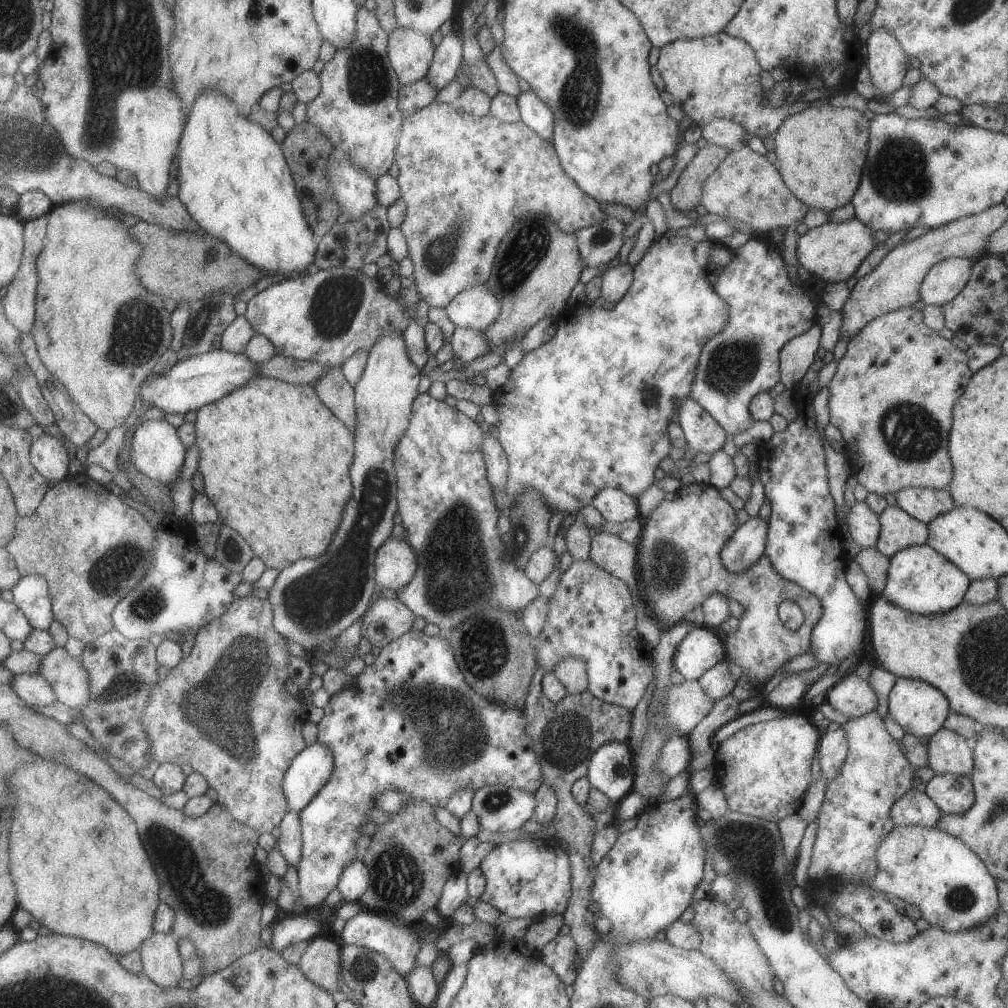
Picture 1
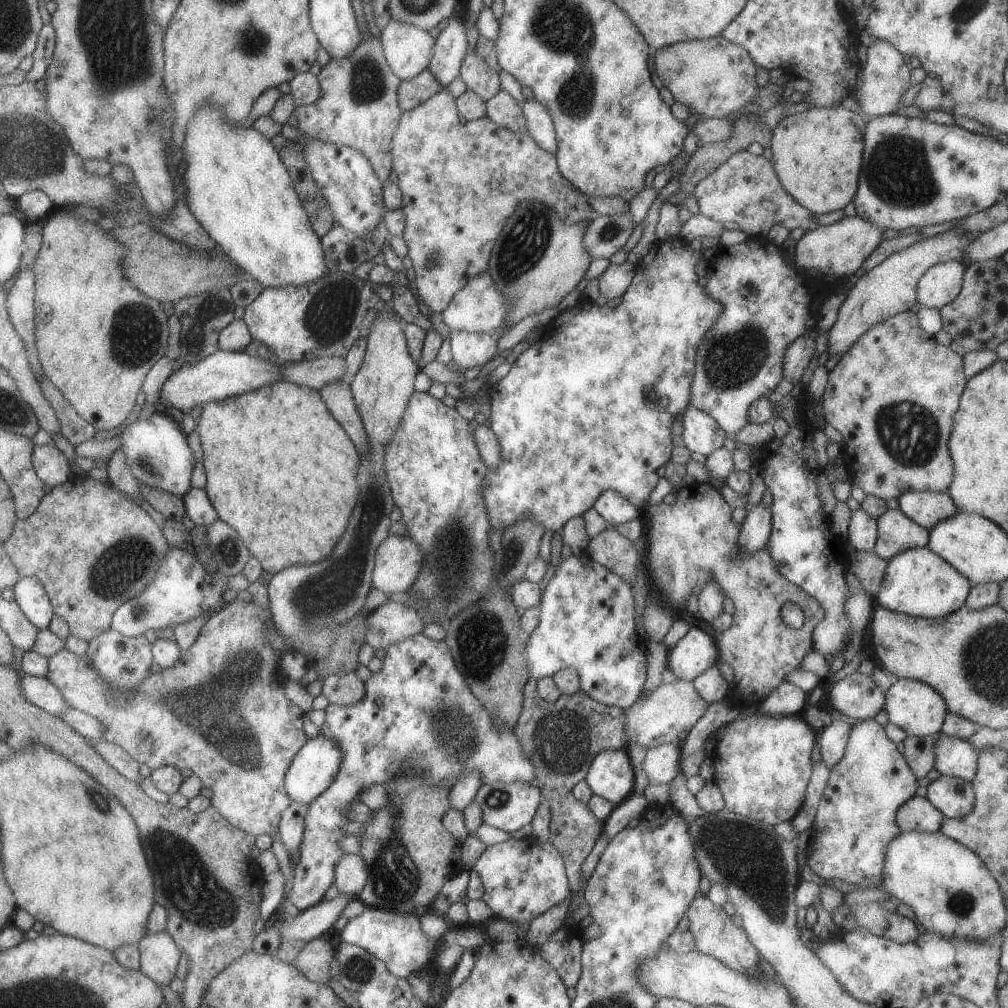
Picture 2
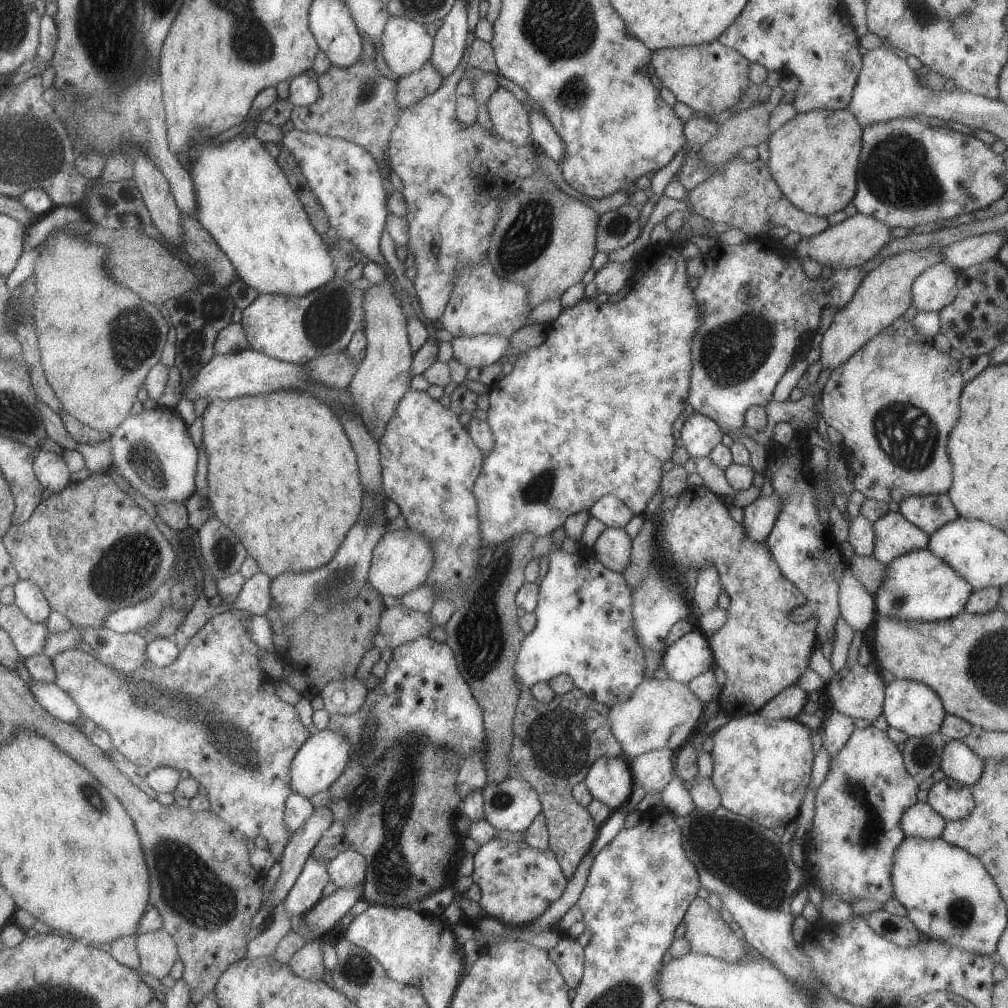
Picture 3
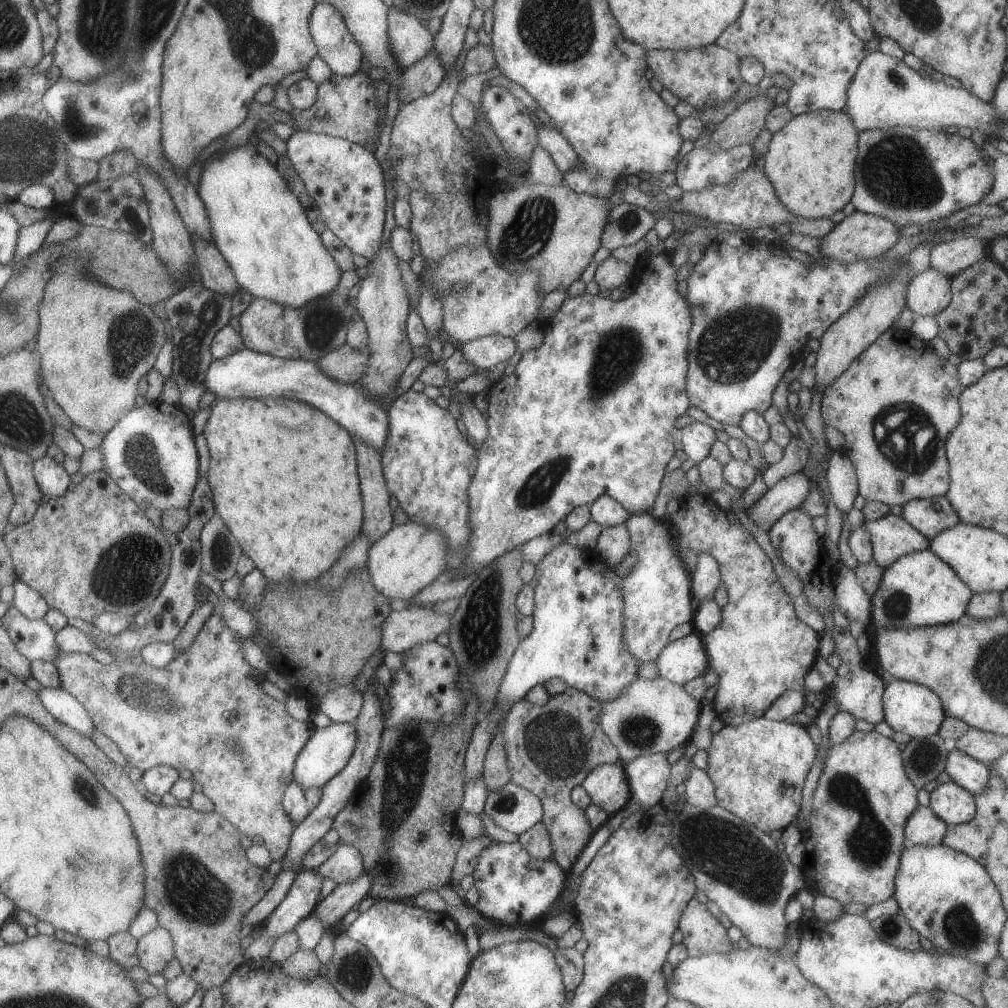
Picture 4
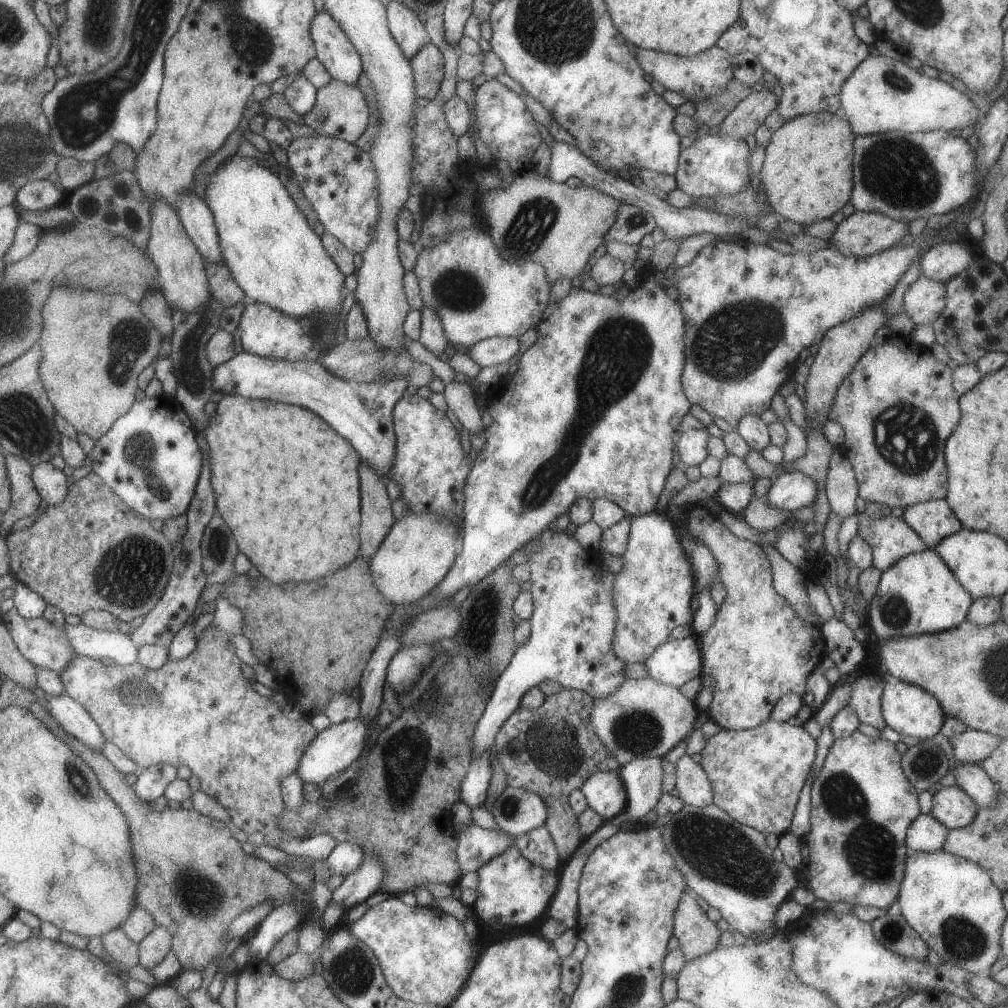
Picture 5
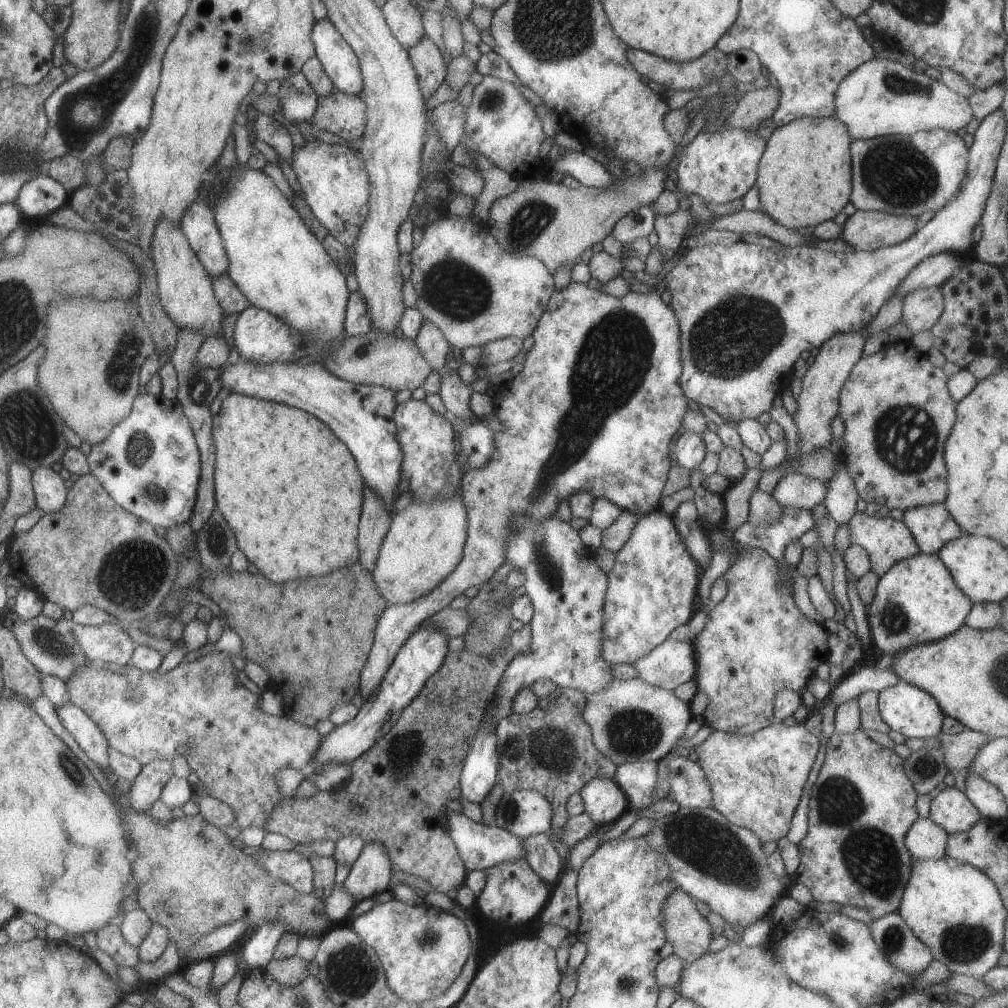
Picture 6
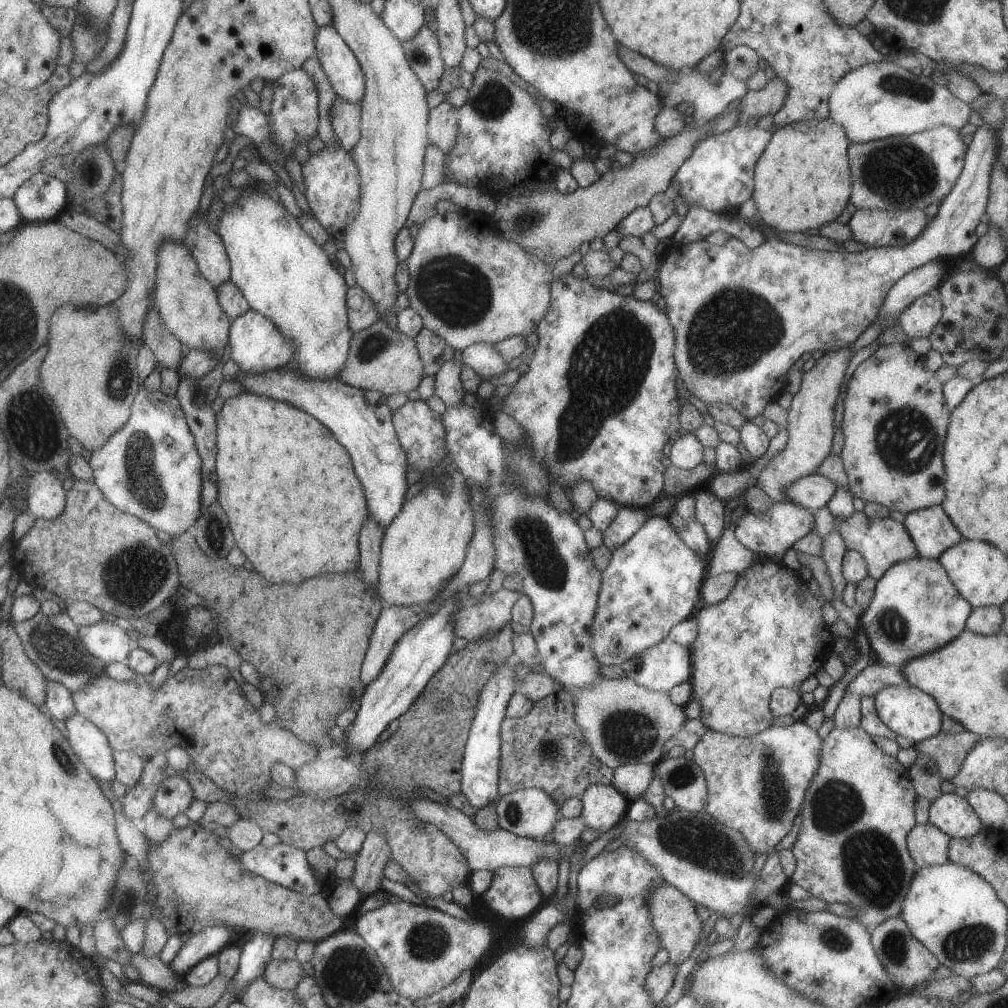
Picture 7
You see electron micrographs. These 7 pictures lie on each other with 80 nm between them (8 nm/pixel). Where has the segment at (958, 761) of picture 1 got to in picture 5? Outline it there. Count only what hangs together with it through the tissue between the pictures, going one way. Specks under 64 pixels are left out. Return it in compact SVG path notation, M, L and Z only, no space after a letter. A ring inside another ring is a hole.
M957 764L953 770L956 786L967 794L977 808L991 808L997 802L995 784L978 764Z

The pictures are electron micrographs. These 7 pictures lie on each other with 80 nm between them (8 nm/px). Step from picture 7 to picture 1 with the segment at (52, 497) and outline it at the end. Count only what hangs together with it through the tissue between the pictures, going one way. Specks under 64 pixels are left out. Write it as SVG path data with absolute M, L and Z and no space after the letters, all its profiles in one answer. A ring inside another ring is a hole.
M46 433L30 442L30 461L37 472L47 480L62 480L69 474L67 452L63 443Z

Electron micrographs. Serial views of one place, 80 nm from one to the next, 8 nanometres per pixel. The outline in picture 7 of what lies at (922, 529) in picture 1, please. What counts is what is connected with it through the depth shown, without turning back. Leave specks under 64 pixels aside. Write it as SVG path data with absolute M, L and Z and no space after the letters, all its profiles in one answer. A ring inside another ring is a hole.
M855 511L851 516L835 524L835 527L843 539L846 550L854 550L864 558L868 575L871 575L873 580L881 578L892 564L918 556L907 529L889 517L871 520L863 511Z

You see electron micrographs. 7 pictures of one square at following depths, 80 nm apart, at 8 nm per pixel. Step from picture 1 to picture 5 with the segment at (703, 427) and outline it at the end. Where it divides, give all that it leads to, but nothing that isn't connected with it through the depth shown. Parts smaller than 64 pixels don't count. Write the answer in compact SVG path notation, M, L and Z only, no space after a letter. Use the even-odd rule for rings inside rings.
M681 428L681 433L676 445L679 461L687 467L700 465L708 456L706 441L710 435L704 428L699 430Z

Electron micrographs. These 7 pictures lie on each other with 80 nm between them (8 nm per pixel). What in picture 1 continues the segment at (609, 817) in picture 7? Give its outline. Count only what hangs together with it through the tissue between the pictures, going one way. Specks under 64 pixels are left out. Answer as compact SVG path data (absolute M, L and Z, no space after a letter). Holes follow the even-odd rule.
M627 741L603 743L590 756L586 777L609 802L619 802L633 784L633 752Z

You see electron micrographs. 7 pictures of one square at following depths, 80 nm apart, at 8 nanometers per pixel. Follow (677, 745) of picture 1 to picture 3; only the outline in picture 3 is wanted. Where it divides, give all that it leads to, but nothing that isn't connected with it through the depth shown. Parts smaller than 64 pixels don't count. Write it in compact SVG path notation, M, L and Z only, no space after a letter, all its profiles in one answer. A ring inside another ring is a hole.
M655 749L629 760L633 785L641 786L645 793L659 794L674 774L673 762L671 762L674 753L671 749Z

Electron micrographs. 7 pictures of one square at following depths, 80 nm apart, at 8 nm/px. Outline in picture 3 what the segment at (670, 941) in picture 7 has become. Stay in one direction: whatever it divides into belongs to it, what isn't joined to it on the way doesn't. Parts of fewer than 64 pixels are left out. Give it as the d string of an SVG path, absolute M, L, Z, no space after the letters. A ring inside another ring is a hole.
M696 896L687 907L682 920L686 926L684 937L690 944L691 953L711 955L725 962L735 964L743 962L747 956L754 954L754 952L748 953L745 944L742 943L744 940L740 933L732 932L729 925L721 919L719 911L711 908L706 899Z

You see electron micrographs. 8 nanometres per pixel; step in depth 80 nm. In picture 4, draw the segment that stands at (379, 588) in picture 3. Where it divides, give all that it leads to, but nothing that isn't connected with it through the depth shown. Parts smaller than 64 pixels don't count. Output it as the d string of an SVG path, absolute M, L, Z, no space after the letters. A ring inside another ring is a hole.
M409 520L401 526L393 526L371 543L366 567L375 590L389 600L398 598L410 601L417 592L447 571L445 554L447 554L447 542L441 532L437 532L431 526Z

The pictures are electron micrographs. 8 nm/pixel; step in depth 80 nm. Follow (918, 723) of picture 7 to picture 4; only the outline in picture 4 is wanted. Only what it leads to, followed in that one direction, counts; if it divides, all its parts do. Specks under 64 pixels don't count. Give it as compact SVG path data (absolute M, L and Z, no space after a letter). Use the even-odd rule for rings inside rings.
M893 680L886 684L882 694L883 722L895 733L921 738L938 732L945 713L939 698L926 686L911 681Z

